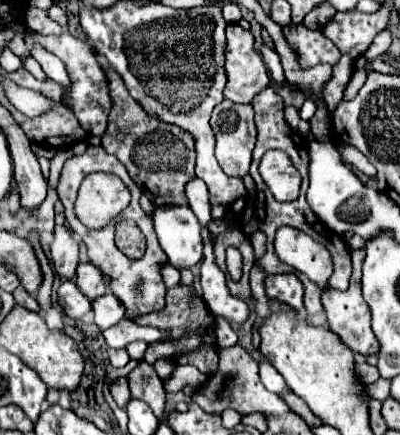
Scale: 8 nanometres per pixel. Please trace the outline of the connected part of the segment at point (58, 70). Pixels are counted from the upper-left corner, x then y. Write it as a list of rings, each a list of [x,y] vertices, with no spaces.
[[[33,44],[33,58],[41,64],[43,72],[45,72],[49,78],[53,78],[53,80],[57,80],[59,84],[65,86],[65,96],[63,96],[63,98],[67,98],[67,94],[69,94],[69,84],[71,84],[71,82],[69,82],[65,64],[63,64],[57,56],[53,56],[49,50],[41,48],[41,44]]]

